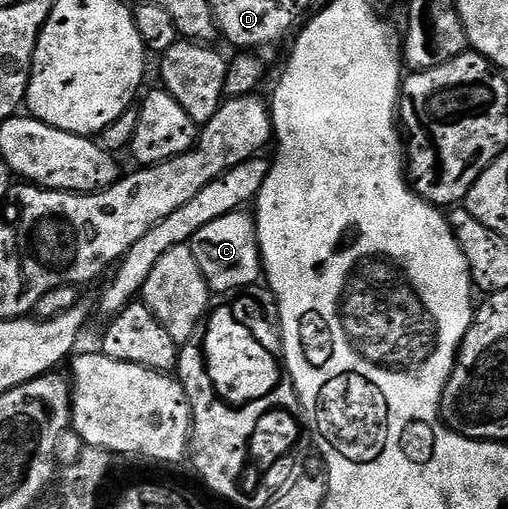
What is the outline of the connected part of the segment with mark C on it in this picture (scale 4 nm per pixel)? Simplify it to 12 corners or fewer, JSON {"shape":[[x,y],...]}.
{"shape":[[246,210],[209,221],[189,246],[212,292],[260,278]]}

